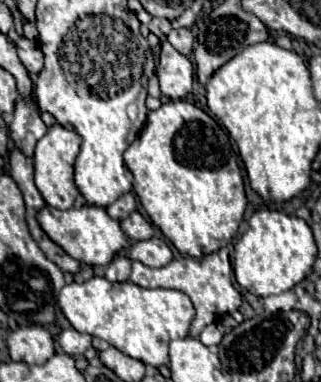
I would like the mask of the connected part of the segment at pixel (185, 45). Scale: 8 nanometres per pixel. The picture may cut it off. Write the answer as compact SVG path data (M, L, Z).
M179 28L179 30L171 30L167 34L167 40L171 42L171 46L175 50L179 50L183 56L191 56L193 50L193 34L189 28Z

